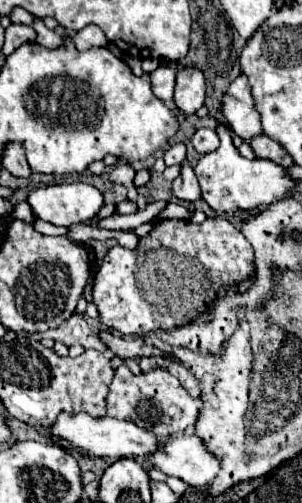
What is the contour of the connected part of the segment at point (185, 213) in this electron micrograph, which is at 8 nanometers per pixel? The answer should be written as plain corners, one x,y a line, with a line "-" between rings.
168,203
168,205
154,218
155,221
161,221
164,219
190,219
193,215
193,211
177,204

